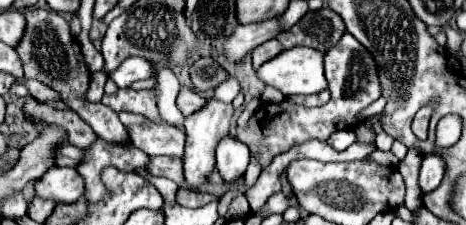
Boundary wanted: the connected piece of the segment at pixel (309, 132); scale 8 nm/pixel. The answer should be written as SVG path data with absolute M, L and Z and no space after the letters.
M348 32L340 38L338 46L326 52L324 74L330 90L328 104L320 108L304 108L288 100L280 104L262 104L256 110L256 114L250 118L250 126L246 130L238 128L238 134L236 134L238 140L244 142L252 152L258 152L262 168L266 168L266 162L270 162L270 158L290 150L296 144L302 144L314 138L328 140L328 136L340 128L354 128L358 124L356 114L380 98L376 62L370 56L370 52Z

